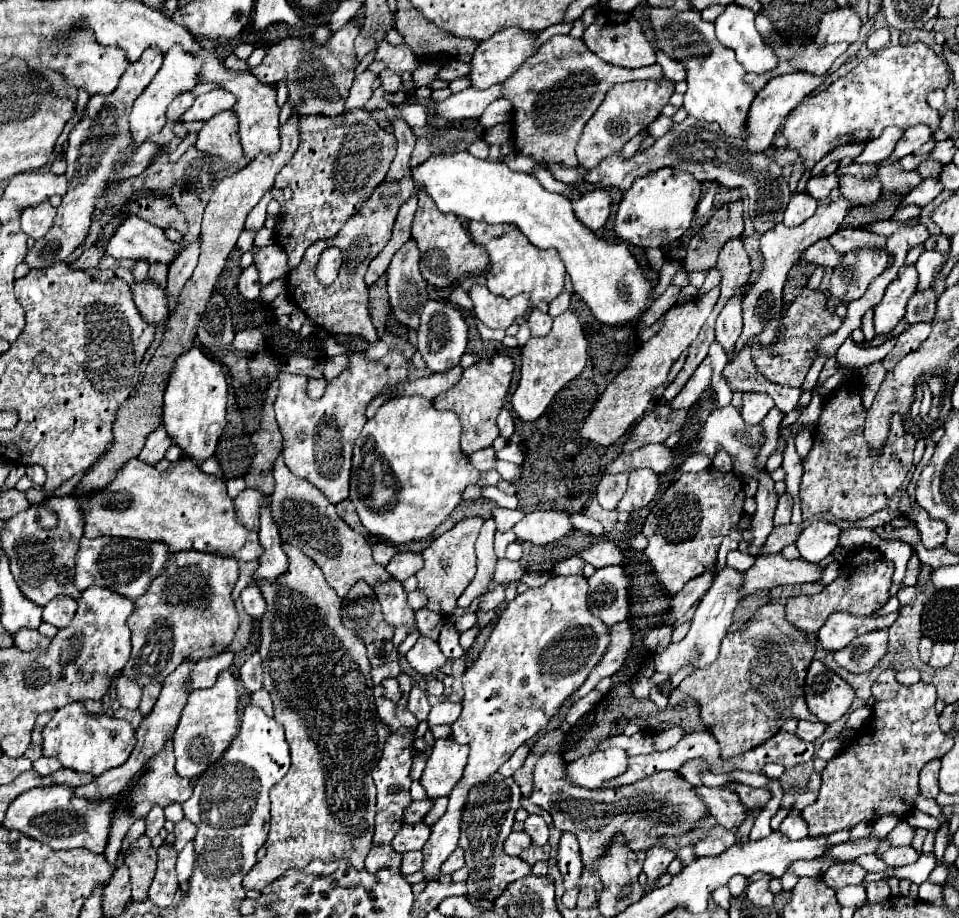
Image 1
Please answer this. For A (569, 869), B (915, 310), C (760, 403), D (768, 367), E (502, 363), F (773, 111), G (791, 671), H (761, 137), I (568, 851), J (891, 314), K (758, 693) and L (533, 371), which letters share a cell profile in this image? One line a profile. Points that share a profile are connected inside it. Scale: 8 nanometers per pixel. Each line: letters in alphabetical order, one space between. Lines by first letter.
A I
B
C
D
E
F H
G K
J
L

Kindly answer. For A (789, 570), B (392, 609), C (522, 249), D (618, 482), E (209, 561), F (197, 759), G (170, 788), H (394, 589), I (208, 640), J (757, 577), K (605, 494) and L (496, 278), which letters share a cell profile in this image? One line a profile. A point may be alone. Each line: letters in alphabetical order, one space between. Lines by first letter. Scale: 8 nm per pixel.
A J
B H
C L
D K
E I
F
G

